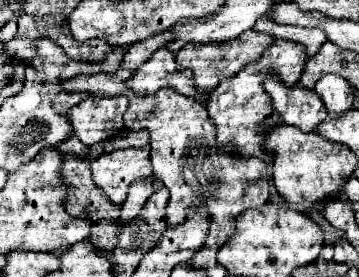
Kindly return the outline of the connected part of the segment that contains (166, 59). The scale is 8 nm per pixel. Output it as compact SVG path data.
M165 47L155 51L151 59L135 71L135 75L127 81L127 87L133 89L133 93L137 95L149 95L163 87L175 87L181 95L195 97L201 103L207 103L207 93L209 93L197 89L189 69L183 71L177 69L175 55Z

